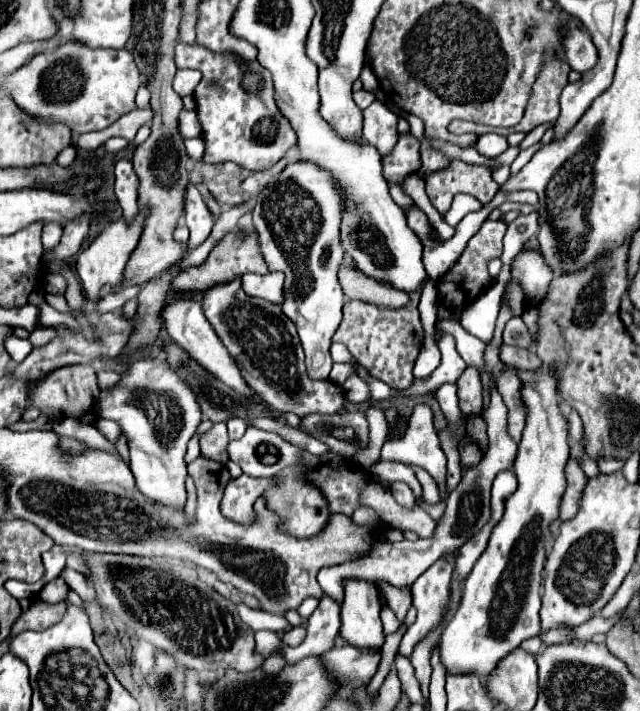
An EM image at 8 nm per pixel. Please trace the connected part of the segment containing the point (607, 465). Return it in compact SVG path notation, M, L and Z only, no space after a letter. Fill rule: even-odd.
M598 458L596 464L598 464L600 472L604 472L604 474L618 472L618 470L622 470L622 466L624 466L624 462L620 462L620 460L612 460L612 458Z

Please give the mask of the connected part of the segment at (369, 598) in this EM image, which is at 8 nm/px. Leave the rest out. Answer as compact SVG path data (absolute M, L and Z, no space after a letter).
M348 580L342 602L340 636L354 648L380 650L384 644L380 600L372 582Z

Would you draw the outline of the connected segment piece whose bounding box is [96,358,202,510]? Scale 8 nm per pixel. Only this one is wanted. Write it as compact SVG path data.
M164 358L136 360L130 372L122 376L120 388L102 392L96 402L96 412L102 418L116 420L128 436L132 474L138 490L156 504L184 508L186 504L186 464L184 456L188 440L200 424L200 406L190 388L168 368Z

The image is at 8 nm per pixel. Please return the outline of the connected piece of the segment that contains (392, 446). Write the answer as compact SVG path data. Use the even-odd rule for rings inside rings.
M418 404L408 420L408 428L402 436L388 437L382 446L380 460L389 460L396 462L406 462L406 464L416 464L420 468L424 468L438 484L438 490L440 490L440 498L448 498L448 490L446 490L446 454L440 446L440 438L434 430L434 424L432 424L432 410L426 406L426 404Z

